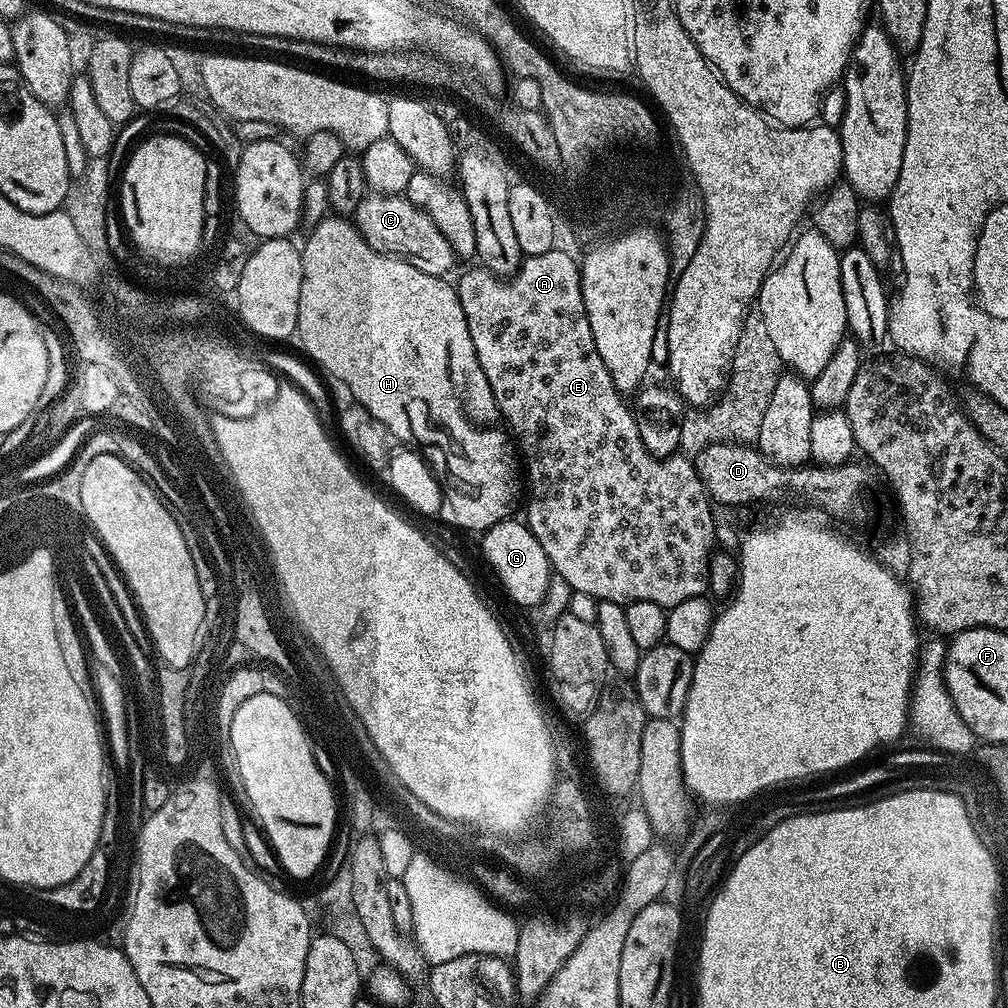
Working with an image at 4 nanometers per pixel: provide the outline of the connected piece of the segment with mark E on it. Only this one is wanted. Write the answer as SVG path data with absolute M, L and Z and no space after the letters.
M570 306L564 314L564 320L554 322L552 332L536 332L528 336L512 334L506 338L482 338L474 330L474 350L478 362L482 366L482 374L486 374L486 382L490 382L490 390L494 394L494 402L500 411L501 421L506 425L519 455L522 457L522 468L526 473L526 504L528 500L528 529L538 538L542 550L546 550L546 558L552 566L553 573L569 584L572 592L590 594L597 602L609 600L627 605L634 602L654 602L665 610L678 606L678 602L686 602L686 598L704 596L708 592L708 563L717 547L714 532L714 519L711 518L713 501L708 495L705 484L695 469L693 461L687 455L677 454L663 458L650 454L646 450L646 442L642 442L642 434L638 434L636 414L629 401L614 386L614 378L610 378L610 370L606 370L606 362L598 354L598 346L594 346L594 334L590 334L590 322L586 318L586 306Z

